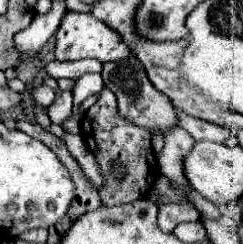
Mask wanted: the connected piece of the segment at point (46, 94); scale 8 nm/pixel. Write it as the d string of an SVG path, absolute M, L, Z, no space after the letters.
M41 85L39 87L33 87L31 92L34 97L35 105L51 106L53 100L55 100L55 92L48 86Z

